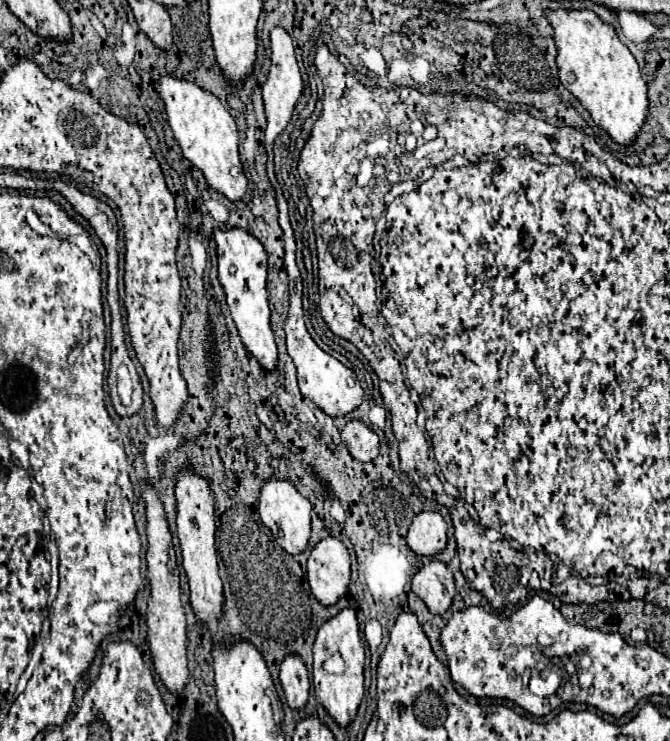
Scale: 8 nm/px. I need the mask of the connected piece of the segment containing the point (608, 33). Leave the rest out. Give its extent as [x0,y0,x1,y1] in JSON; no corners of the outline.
[548,11,648,143]

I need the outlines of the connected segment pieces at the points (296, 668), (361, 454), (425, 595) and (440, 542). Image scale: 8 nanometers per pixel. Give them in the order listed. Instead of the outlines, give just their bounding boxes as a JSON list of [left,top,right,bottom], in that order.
[[280,655,310,711],[340,419,380,461],[412,561,456,615],[406,511,448,557]]

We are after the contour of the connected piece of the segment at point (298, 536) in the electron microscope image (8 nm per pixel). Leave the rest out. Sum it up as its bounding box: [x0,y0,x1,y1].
[258,479,312,555]

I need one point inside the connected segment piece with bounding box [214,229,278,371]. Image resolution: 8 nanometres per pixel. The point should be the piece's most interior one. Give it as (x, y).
(241, 259)

